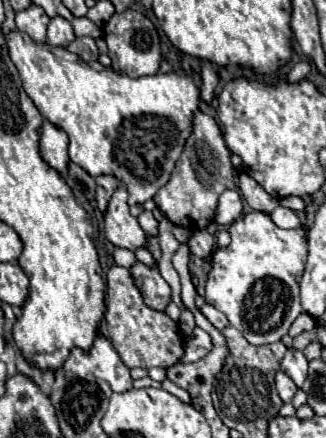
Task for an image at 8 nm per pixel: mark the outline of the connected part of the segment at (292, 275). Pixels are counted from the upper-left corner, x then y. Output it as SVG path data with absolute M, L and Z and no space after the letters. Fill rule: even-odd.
M251 211L229 227L231 243L213 251L211 271L205 285L205 301L227 315L229 323L253 345L281 341L291 323L303 313L299 303L299 281L305 271L305 231L281 229L267 213Z

